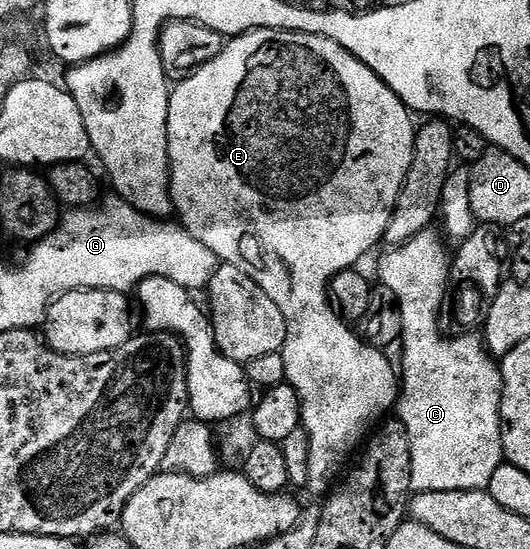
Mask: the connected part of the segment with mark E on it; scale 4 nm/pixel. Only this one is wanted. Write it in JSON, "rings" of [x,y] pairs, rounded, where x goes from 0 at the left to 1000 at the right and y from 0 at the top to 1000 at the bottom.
{"rings":[[[481,51],[475,58],[430,71],[417,98],[409,98],[402,113],[387,113],[387,120],[360,133],[357,142],[336,148],[323,168],[315,264],[323,282],[323,362],[328,384],[334,393],[338,386],[336,399],[358,430],[402,455],[415,477],[462,492],[462,499],[470,499],[470,506],[477,506],[477,514],[485,514],[485,521],[492,521],[492,528],[500,528],[500,536],[508,536],[515,550],[523,550],[523,565],[530,565],[542,596],[542,621],[536,623],[532,639],[542,676],[540,698],[549,699],[553,710],[560,710],[564,738],[572,743],[568,778],[583,791],[583,878],[577,894],[604,907],[615,905],[626,894],[625,865],[653,842],[655,829],[670,814],[675,818],[687,807],[689,796],[702,785],[700,765],[711,763],[713,758],[728,760],[728,750],[747,741],[757,712],[747,665],[743,670],[730,658],[732,643],[691,625],[683,612],[666,603],[664,592],[649,587],[632,570],[621,526],[625,508],[636,497],[649,495],[655,488],[670,488],[675,474],[691,459],[704,457],[715,437],[719,444],[728,432],[730,413],[745,386],[764,324],[772,317],[772,302],[779,295],[787,226],[775,217],[777,206],[758,179],[664,95],[611,66],[592,66],[581,58],[536,58],[532,51]]]}

